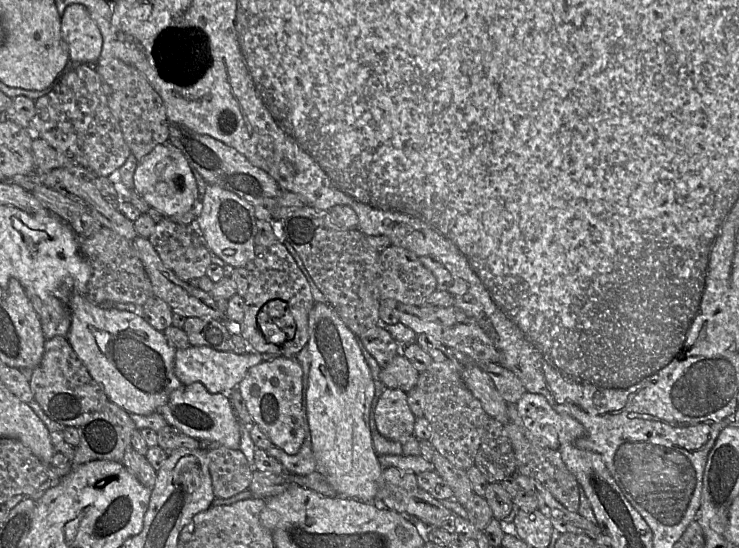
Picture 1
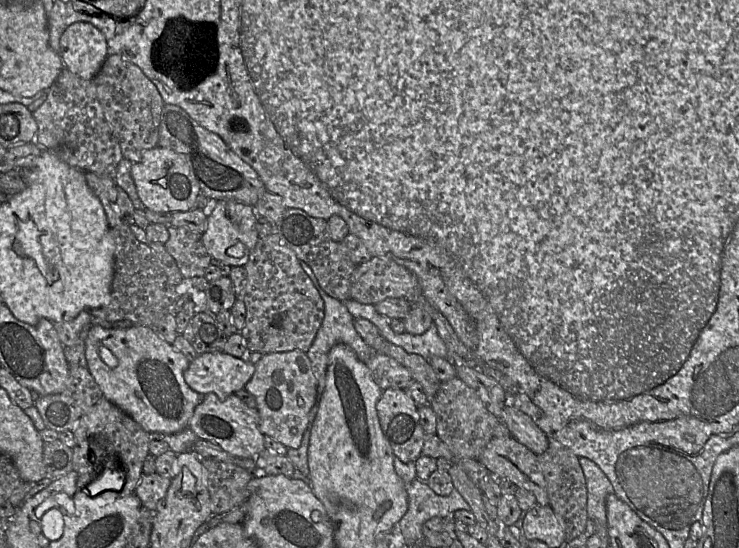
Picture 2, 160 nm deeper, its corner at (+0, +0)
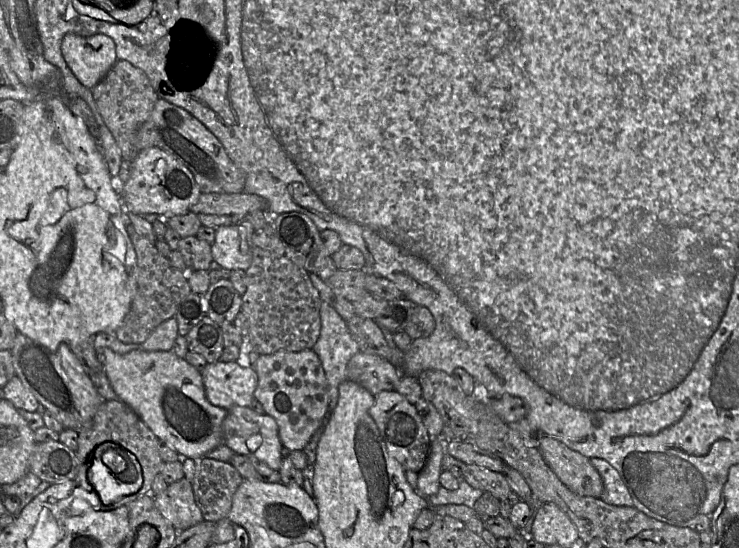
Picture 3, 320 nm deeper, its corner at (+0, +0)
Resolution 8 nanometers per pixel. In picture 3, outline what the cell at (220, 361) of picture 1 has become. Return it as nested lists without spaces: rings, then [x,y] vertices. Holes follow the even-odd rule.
[[[244,360],[208,363],[201,371],[205,394],[210,403],[226,410],[233,406],[249,407],[254,400],[258,375]]]

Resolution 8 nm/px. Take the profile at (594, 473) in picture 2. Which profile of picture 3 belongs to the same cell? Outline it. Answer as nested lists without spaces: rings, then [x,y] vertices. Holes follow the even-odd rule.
[[[594,457],[590,461],[603,481],[600,499],[610,505],[632,507],[632,497],[618,471],[604,459]]]

